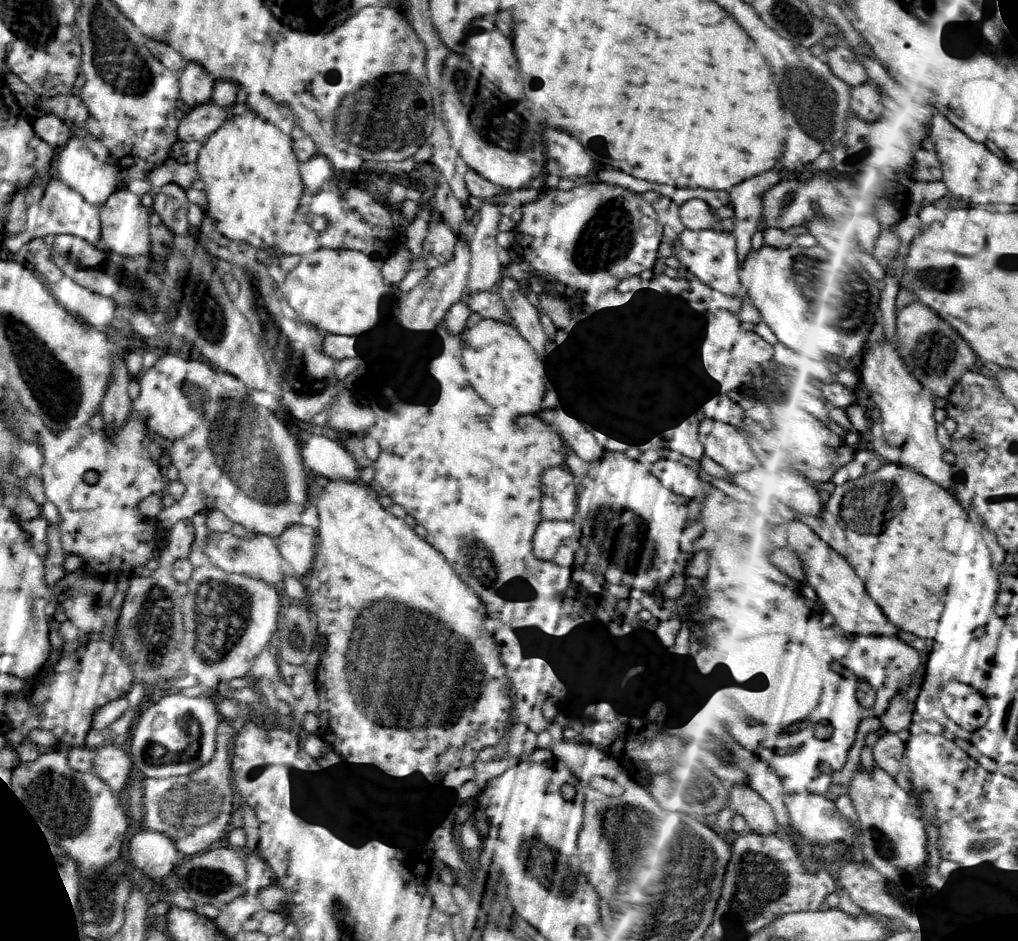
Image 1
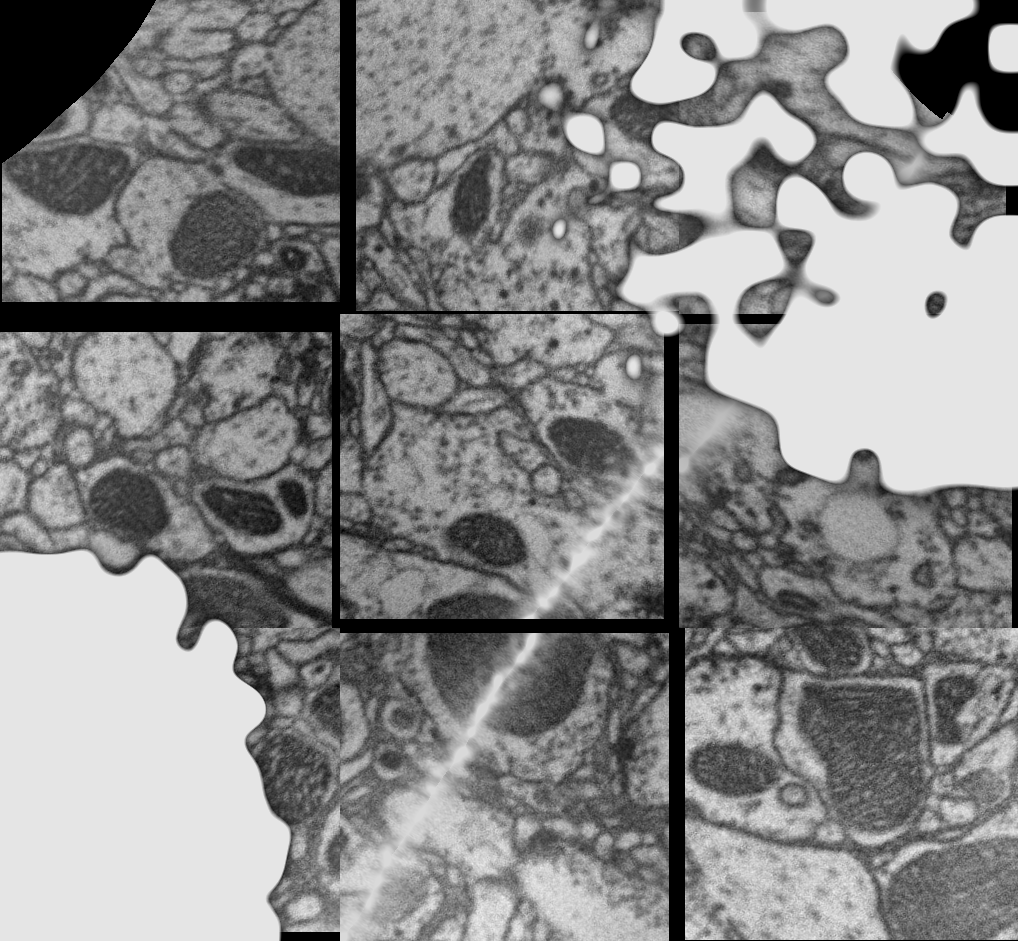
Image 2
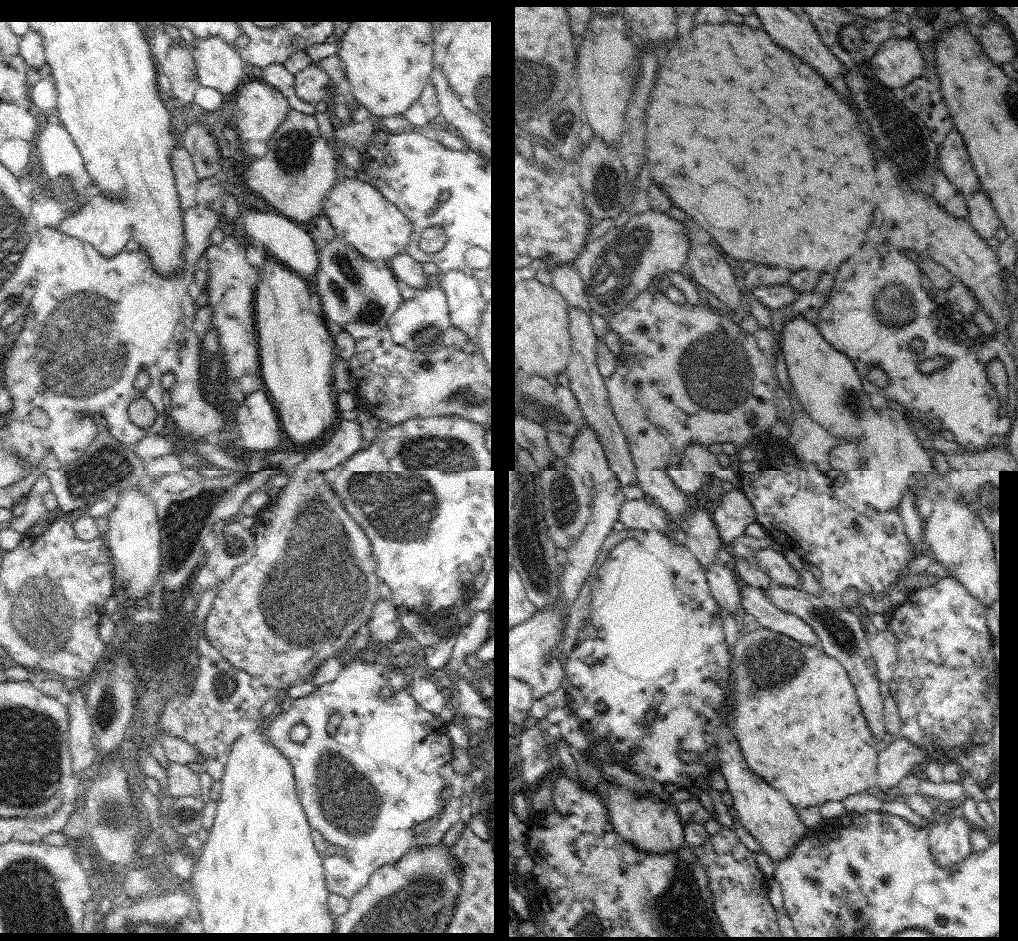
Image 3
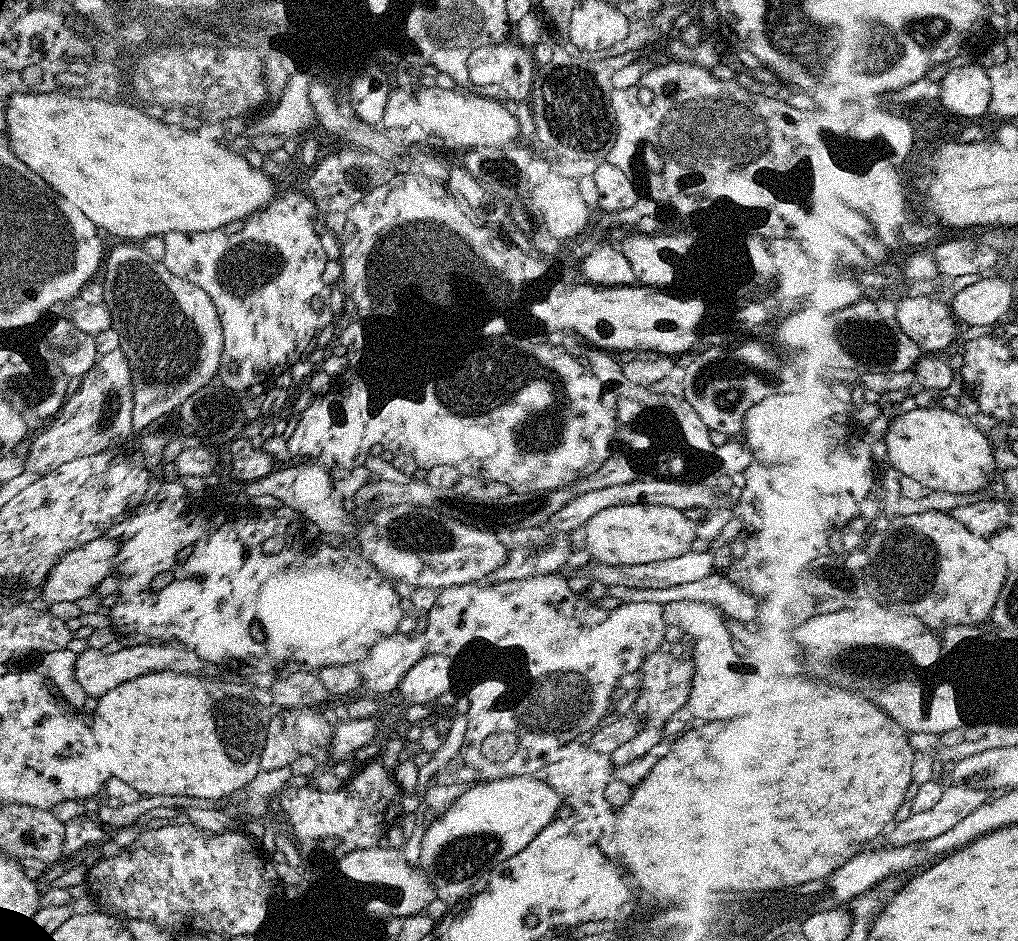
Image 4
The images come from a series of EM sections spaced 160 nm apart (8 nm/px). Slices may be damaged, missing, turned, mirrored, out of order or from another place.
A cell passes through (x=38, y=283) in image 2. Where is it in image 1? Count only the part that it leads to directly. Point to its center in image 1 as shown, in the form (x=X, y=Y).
(x=197, y=86)

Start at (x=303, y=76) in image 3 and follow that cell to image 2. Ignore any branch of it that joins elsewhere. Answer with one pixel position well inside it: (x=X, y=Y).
(x=79, y=448)

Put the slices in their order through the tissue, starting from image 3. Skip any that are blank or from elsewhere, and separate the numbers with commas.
3, 4, 2, 1

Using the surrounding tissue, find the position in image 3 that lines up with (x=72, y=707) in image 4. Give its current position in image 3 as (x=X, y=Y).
(x=805, y=829)

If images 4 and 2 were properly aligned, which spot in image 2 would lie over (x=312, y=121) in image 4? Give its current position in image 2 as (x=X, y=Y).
(x=563, y=869)

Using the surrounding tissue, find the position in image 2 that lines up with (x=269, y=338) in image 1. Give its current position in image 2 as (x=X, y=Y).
(x=232, y=508)

